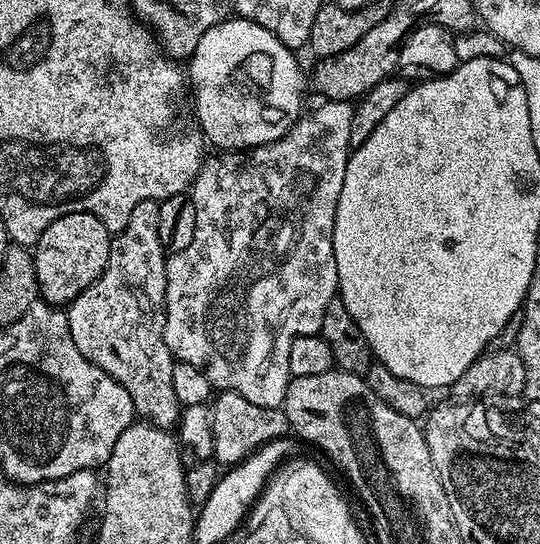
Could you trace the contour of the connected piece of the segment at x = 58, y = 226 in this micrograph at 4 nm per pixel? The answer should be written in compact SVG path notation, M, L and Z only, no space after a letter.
M71 213L54 219L54 223L50 223L46 231L42 231L34 246L34 271L38 275L40 297L50 305L64 307L75 297L82 295L82 291L90 288L107 267L112 238L113 234L109 233L108 228L92 213Z

